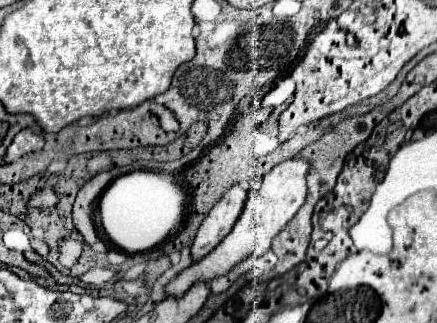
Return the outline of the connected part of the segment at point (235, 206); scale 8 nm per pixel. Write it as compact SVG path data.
M233 184L223 194L223 198L213 206L213 210L199 226L199 232L191 246L193 260L201 260L203 256L207 256L231 232L235 220L241 216L245 200L247 200L247 190L241 184Z

